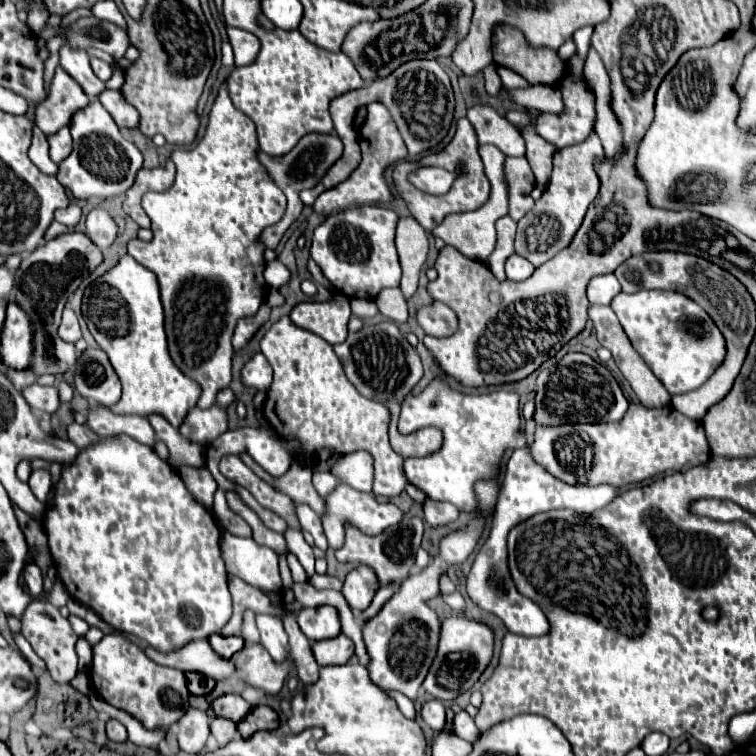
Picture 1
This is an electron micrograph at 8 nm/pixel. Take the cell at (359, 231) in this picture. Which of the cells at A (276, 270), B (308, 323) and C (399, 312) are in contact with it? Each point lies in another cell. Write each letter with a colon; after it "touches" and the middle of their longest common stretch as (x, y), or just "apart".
A: apart
B: touches (343, 294)
C: touches (386, 288)

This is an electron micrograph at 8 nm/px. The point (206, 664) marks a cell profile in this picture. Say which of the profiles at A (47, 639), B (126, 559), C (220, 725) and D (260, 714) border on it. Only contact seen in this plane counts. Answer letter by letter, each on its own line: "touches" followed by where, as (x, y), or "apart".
A: apart
B: touches (176, 648)
C: apart
D: apart

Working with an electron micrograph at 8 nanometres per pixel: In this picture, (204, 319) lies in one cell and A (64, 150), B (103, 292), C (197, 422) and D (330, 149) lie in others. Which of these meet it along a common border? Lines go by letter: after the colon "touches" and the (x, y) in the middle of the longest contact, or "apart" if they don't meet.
A: apart
B: touches (163, 325)
C: touches (213, 401)
D: touches (282, 193)

